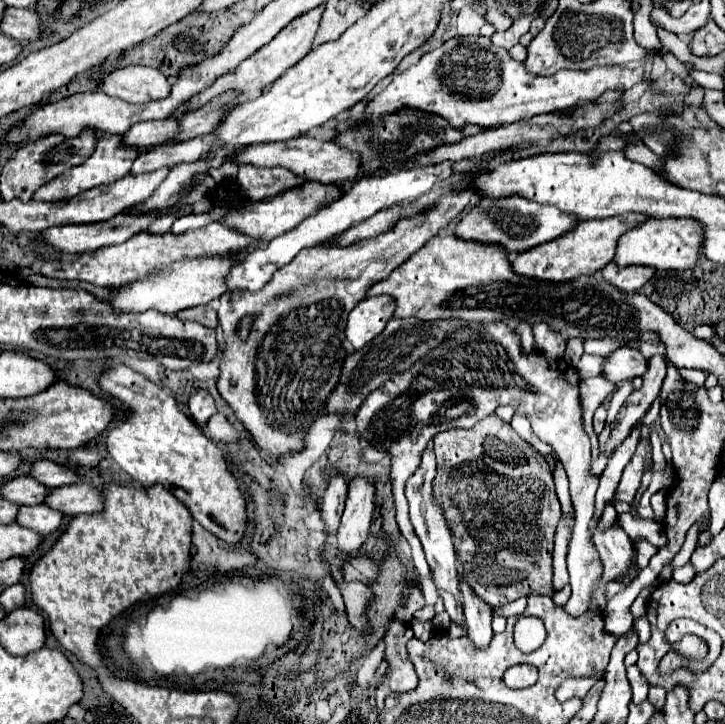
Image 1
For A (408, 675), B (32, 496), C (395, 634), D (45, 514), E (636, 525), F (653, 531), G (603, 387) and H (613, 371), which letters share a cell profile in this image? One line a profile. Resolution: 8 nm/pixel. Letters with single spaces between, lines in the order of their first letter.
A C
B
D
E F
G
H

